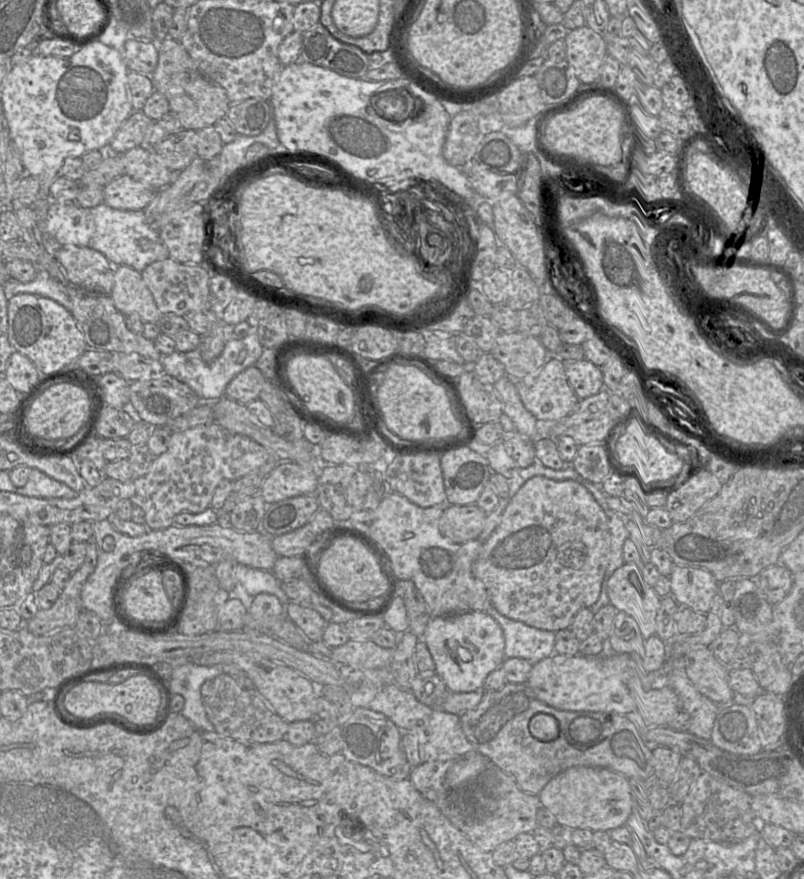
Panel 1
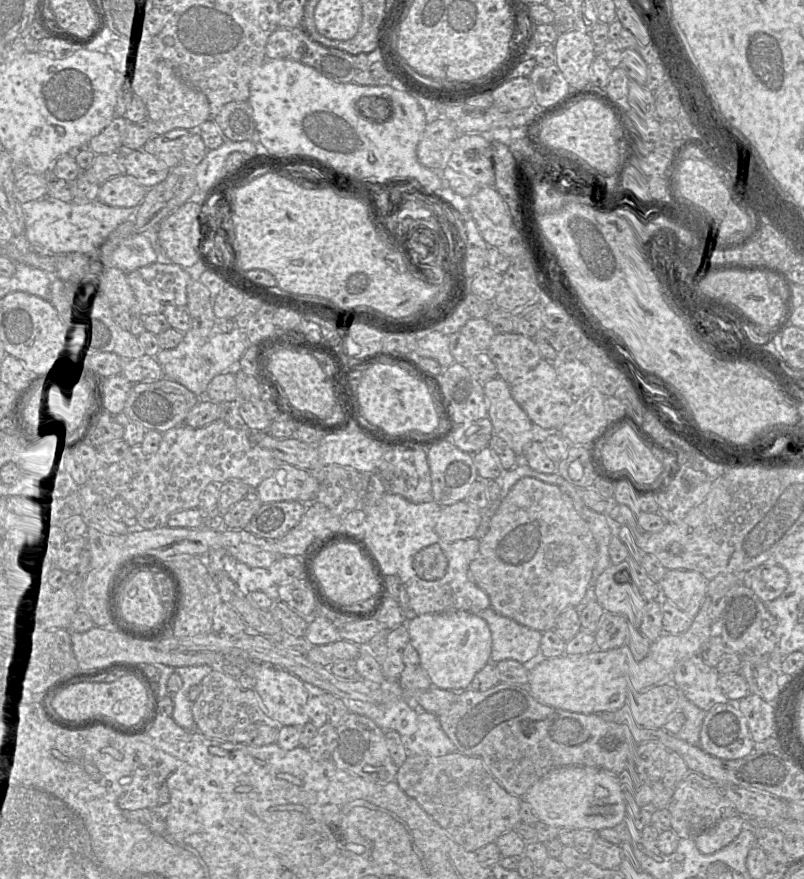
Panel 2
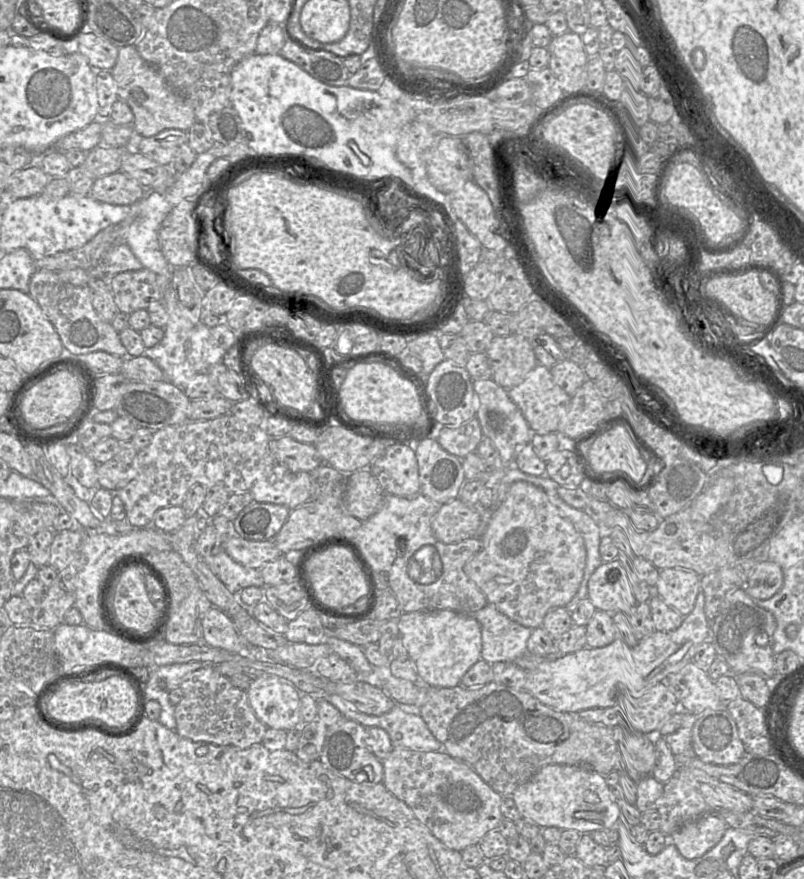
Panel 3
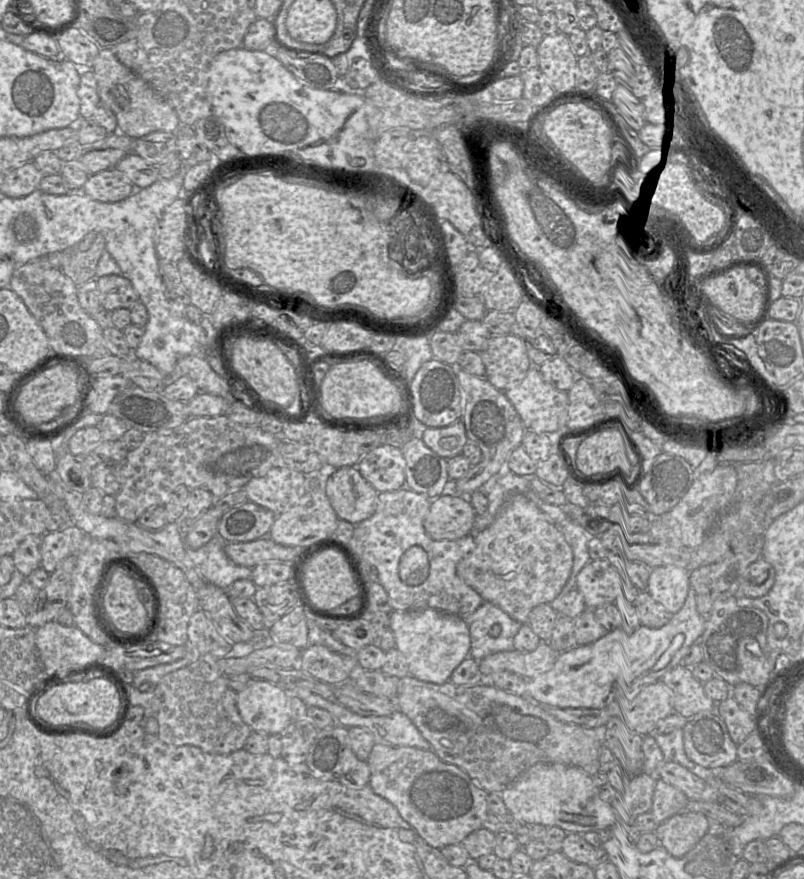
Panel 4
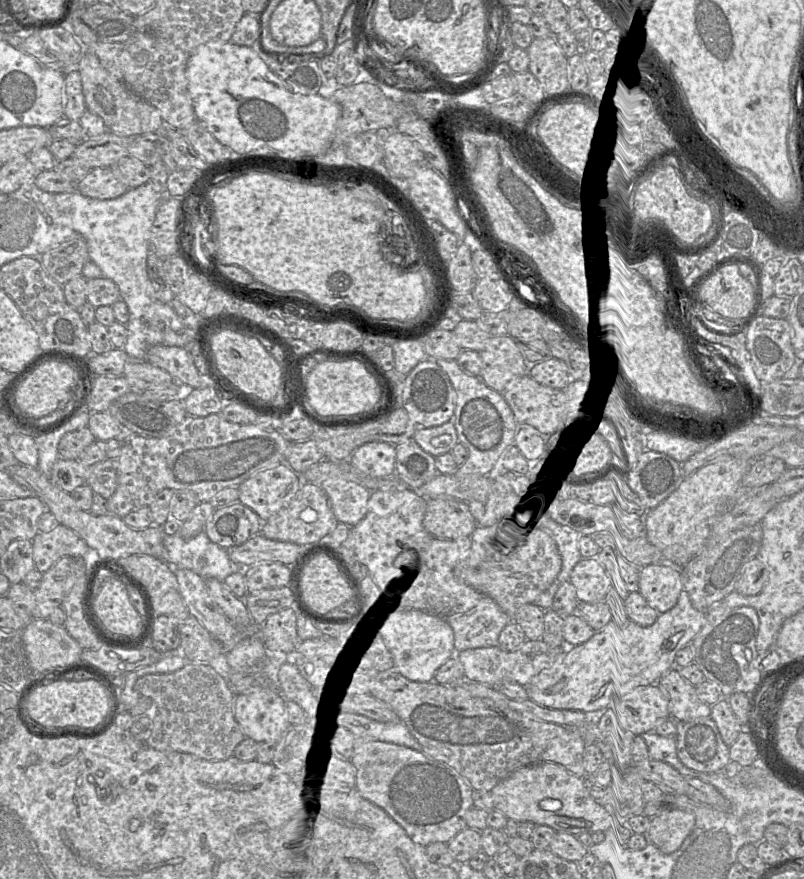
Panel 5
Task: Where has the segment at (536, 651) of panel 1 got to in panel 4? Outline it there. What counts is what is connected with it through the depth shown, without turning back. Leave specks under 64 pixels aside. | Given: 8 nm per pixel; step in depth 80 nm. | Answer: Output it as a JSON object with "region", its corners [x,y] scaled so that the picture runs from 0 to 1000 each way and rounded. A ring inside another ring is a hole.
{"region":[[[604,684],[576,704],[585,719],[585,747],[592,752],[617,742],[638,739],[639,725],[649,713],[649,709]]]}

